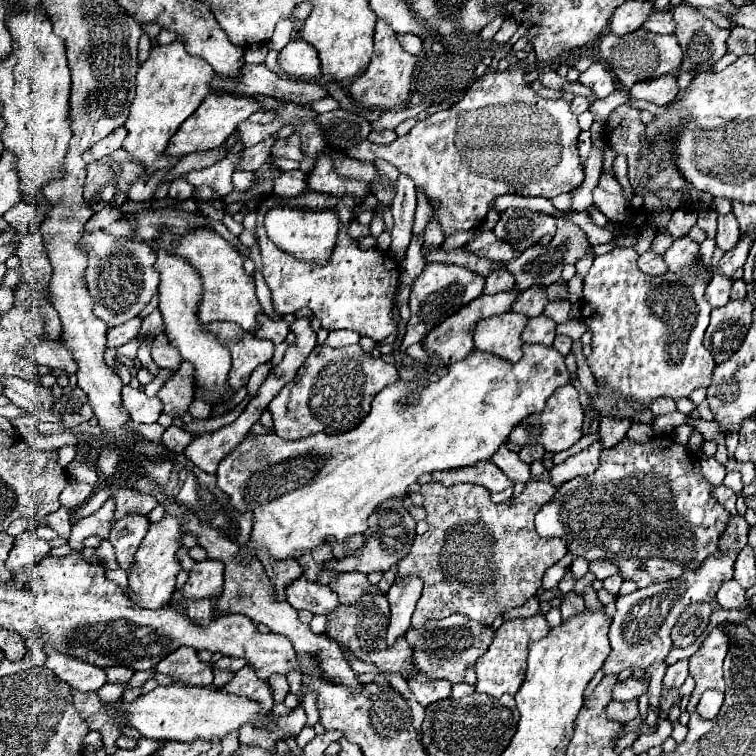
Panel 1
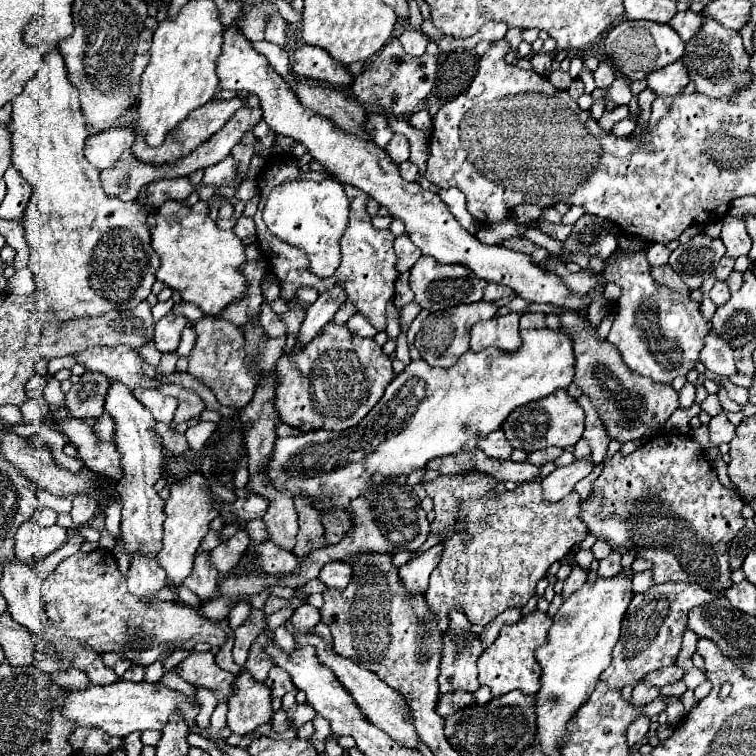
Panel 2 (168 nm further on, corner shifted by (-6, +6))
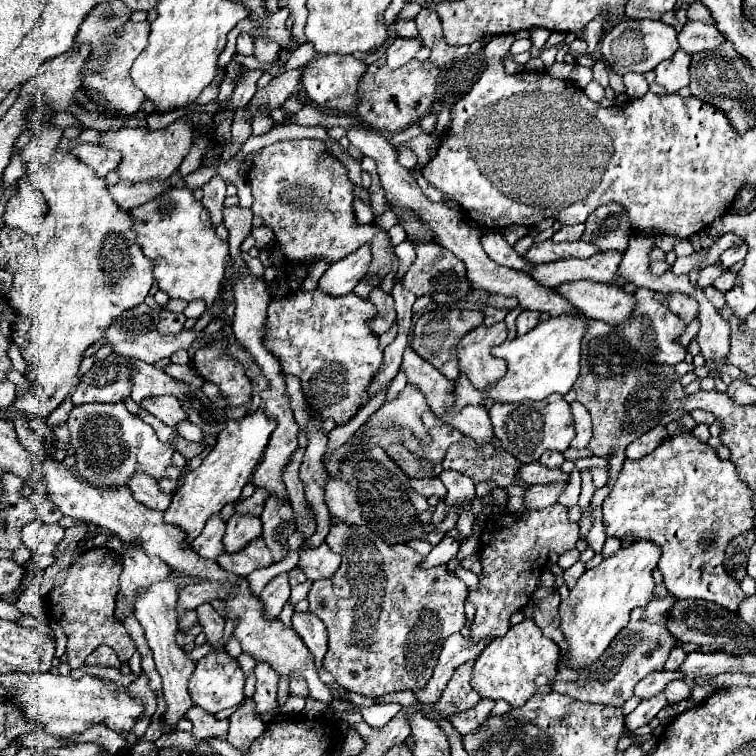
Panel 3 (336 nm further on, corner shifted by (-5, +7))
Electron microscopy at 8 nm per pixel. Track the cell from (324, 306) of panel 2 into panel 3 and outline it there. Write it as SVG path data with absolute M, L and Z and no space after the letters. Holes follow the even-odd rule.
M364 244L356 252L348 254L344 260L334 262L320 278L318 288L330 296L344 296L352 292L354 286L366 276L370 262L372 250L368 248L368 244Z

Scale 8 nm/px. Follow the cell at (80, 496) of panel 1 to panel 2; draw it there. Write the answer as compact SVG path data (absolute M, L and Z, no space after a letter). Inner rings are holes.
M85 493L73 497L73 509L71 509L71 517L73 517L73 527L85 525L89 519L93 519L93 515L97 513L97 499L95 497L85 497Z

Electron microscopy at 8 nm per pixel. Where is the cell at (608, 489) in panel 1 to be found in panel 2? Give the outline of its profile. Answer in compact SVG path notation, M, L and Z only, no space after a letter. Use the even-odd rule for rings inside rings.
M661 431L633 453L623 455L617 451L603 461L603 471L593 481L589 497L579 503L579 517L587 525L587 531L607 541L615 553L631 553L637 559L649 561L653 565L651 573L655 583L689 581L711 591L723 591L731 585L729 543L745 525L741 507L741 495L721 485L715 467L707 461L703 447L691 435Z

